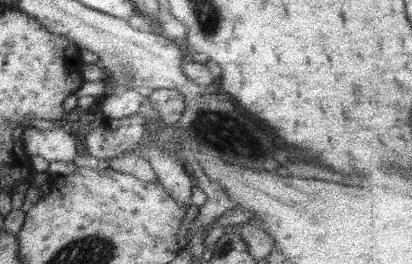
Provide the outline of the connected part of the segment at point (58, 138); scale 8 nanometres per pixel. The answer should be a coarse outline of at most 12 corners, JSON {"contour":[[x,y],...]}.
{"contour":[[66,128],[21,134],[24,151],[45,162],[72,161],[77,143]]}

